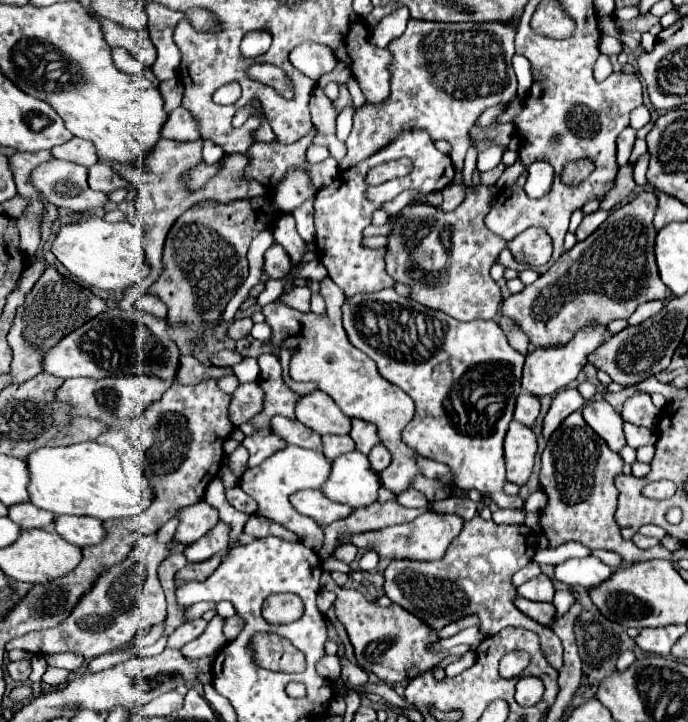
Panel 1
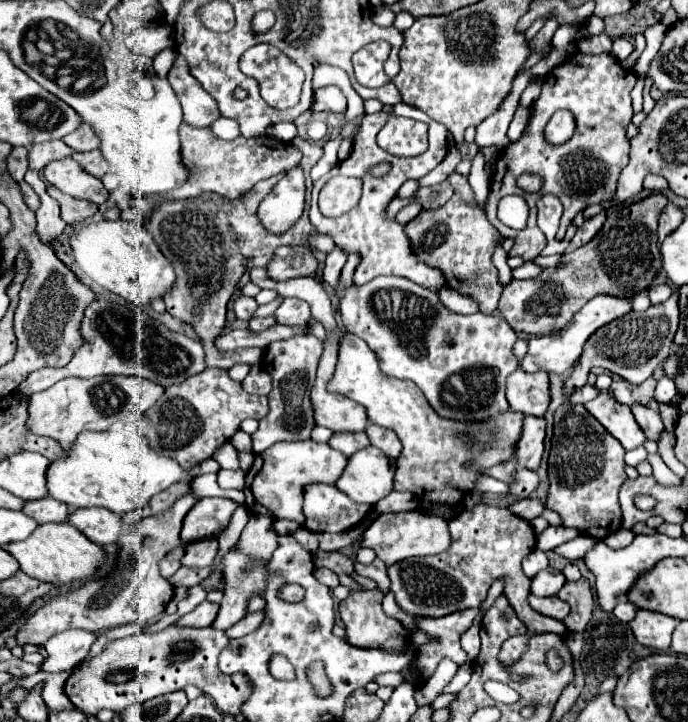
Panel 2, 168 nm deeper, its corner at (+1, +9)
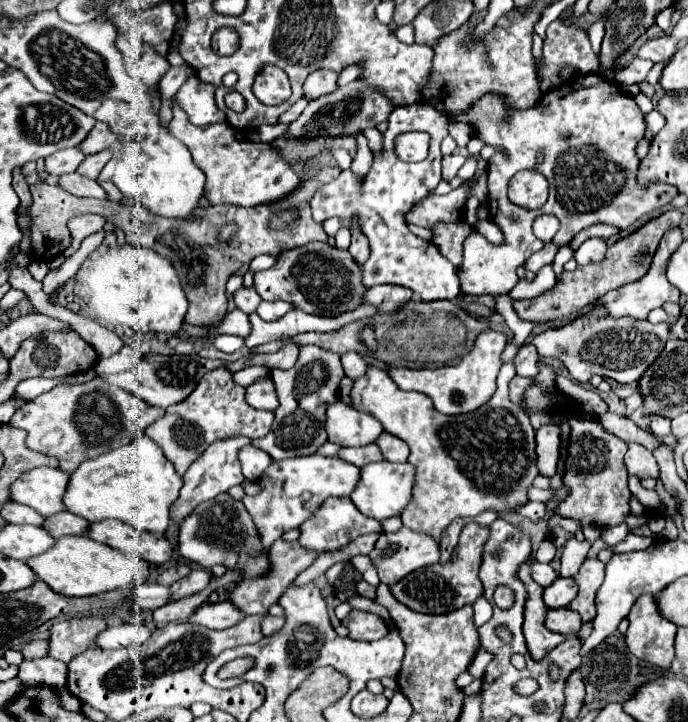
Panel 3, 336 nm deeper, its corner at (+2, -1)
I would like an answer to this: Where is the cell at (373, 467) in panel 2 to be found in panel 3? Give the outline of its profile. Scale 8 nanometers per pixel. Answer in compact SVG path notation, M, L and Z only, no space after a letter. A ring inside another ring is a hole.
M377 461L361 469L361 479L355 491L351 493L351 501L363 515L373 519L387 519L387 517L399 515L405 509L405 505L411 499L411 487L413 487L413 465Z

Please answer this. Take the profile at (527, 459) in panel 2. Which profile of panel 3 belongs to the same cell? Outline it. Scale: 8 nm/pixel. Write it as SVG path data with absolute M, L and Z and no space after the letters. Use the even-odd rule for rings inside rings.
M549 423L543 425L535 431L535 453L537 453L537 469L539 475L551 477L557 469L557 459L559 459L559 427Z

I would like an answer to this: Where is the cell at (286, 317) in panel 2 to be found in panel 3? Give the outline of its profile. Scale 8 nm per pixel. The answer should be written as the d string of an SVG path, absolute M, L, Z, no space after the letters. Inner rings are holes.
M261 301L261 305L257 307L257 315L263 319L263 321L277 321L281 319L285 313L293 311L295 307L285 303L285 301Z

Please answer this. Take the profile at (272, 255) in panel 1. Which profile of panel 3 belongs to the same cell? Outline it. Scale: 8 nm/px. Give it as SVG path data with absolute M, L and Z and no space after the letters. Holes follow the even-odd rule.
M309 243L283 251L271 269L255 273L255 291L265 301L281 299L305 313L335 317L359 307L365 287L361 283L361 267L353 261L349 251L339 251L329 243Z

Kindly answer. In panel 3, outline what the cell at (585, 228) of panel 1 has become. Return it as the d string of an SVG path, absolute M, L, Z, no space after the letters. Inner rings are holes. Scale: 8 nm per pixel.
M587 239L577 251L575 251L575 261L579 265L587 263L597 263L605 257L607 251L607 241L605 239Z

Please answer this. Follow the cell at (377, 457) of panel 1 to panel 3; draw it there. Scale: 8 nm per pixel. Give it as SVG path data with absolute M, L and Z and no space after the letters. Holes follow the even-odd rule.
M381 433L377 437L375 445L381 449L381 453L383 453L383 457L387 461L399 461L399 463L403 463L409 457L409 447L401 439L397 439L397 437L389 435L389 433Z

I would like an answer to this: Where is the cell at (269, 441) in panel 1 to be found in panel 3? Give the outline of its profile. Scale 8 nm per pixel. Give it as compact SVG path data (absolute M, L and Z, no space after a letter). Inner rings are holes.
M317 345L301 347L299 359L291 369L271 369L271 379L277 389L279 407L275 409L275 421L271 431L265 437L253 441L253 445L265 451L273 461L313 455L317 447L327 441L325 407L337 399L341 377L343 377L343 369L339 355L325 351Z

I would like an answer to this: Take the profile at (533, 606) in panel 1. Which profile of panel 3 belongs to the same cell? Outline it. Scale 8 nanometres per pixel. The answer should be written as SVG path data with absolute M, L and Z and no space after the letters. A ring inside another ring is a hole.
M549 609L545 615L545 627L553 633L575 635L581 629L581 617L571 609Z

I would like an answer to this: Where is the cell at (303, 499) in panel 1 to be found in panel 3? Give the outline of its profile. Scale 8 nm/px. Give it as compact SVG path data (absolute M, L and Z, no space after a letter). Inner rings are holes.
M329 497L325 503L321 503L321 509L317 509L301 527L299 527L299 543L307 549L317 549L319 553L339 549L347 545L349 541L365 535L365 533L381 533L381 525L377 519L369 519L357 511L353 501L349 497Z

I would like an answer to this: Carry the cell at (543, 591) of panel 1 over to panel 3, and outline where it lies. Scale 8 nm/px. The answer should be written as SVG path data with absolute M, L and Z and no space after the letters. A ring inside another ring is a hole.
M557 577L549 587L543 591L543 601L549 609L561 609L567 607L577 595L577 585L573 579L567 577Z

